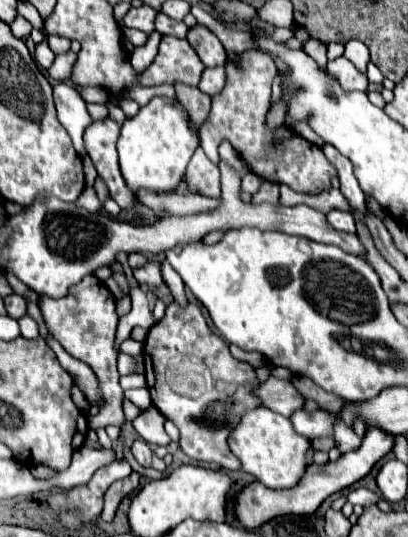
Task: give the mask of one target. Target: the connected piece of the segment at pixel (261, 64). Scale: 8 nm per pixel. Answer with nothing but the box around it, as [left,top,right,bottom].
[209,51,335,193]

